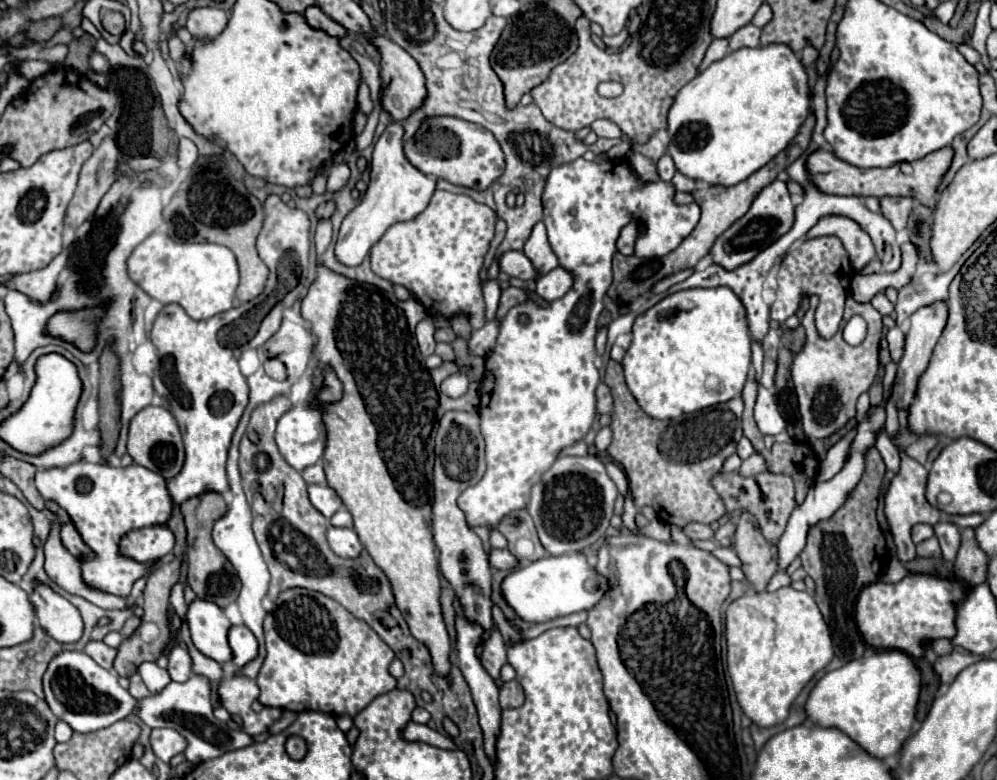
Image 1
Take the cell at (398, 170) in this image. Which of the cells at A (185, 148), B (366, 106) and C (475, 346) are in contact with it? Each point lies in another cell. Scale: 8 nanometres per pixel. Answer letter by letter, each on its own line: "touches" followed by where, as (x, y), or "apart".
A: apart
B: apart
C: apart

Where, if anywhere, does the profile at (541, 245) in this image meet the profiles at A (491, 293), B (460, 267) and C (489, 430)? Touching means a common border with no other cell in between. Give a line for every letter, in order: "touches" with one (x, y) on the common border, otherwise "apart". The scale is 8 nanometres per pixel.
A: apart
B: apart
C: touches (550, 244)

